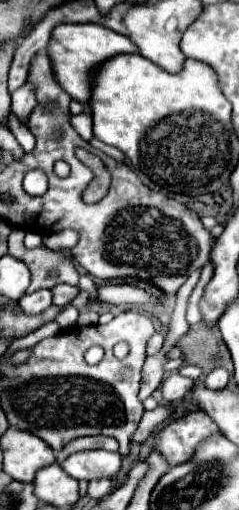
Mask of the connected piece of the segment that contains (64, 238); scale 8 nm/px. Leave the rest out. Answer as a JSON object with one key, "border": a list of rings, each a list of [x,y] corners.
{"border":[[[63,230],[59,234],[47,234],[43,236],[43,244],[51,250],[67,250],[77,244],[77,232],[75,230]]]}

